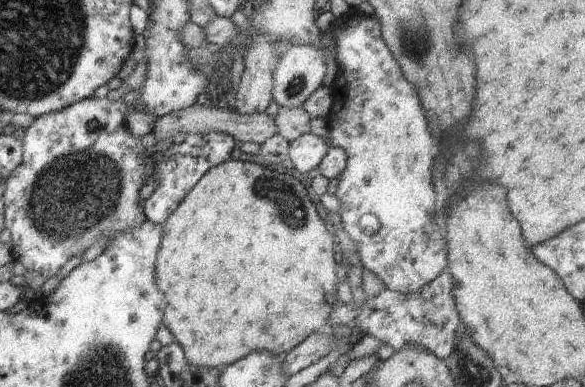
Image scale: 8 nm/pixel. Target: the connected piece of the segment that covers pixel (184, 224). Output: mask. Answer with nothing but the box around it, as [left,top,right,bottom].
[155,159,338,368]

